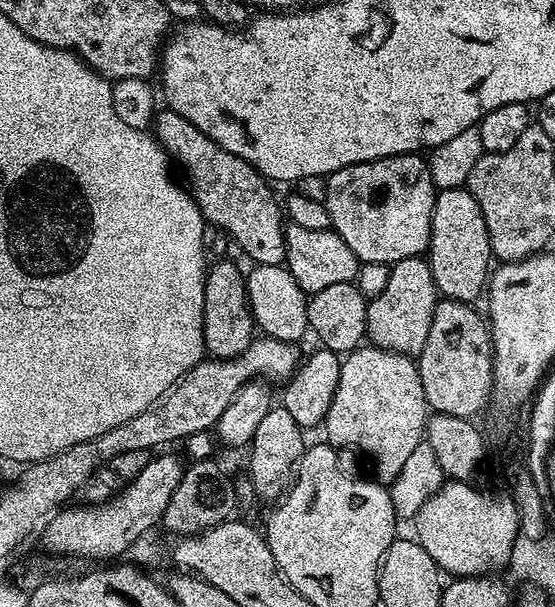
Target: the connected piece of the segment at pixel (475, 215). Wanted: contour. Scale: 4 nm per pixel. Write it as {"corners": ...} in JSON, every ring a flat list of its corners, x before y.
{"corners":[[452,187,435,193,428,261,434,287,443,299,474,304,481,294,483,297,492,273,488,224,484,224,484,212,469,189]]}

